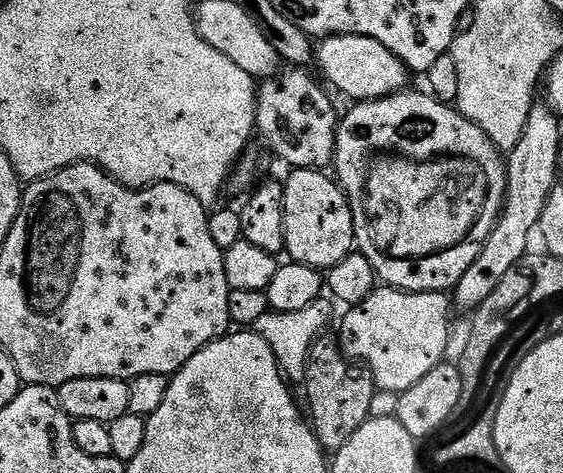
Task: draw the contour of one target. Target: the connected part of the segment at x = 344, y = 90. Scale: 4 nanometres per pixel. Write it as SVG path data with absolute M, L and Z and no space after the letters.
M336 34L321 39L316 46L316 66L317 69L322 69L321 77L327 83L330 81L340 93L354 98L350 100L355 103L386 98L389 94L407 89L408 86L406 65L396 56L392 56L392 52L388 52L388 48L380 44L380 40L372 40L368 36Z

